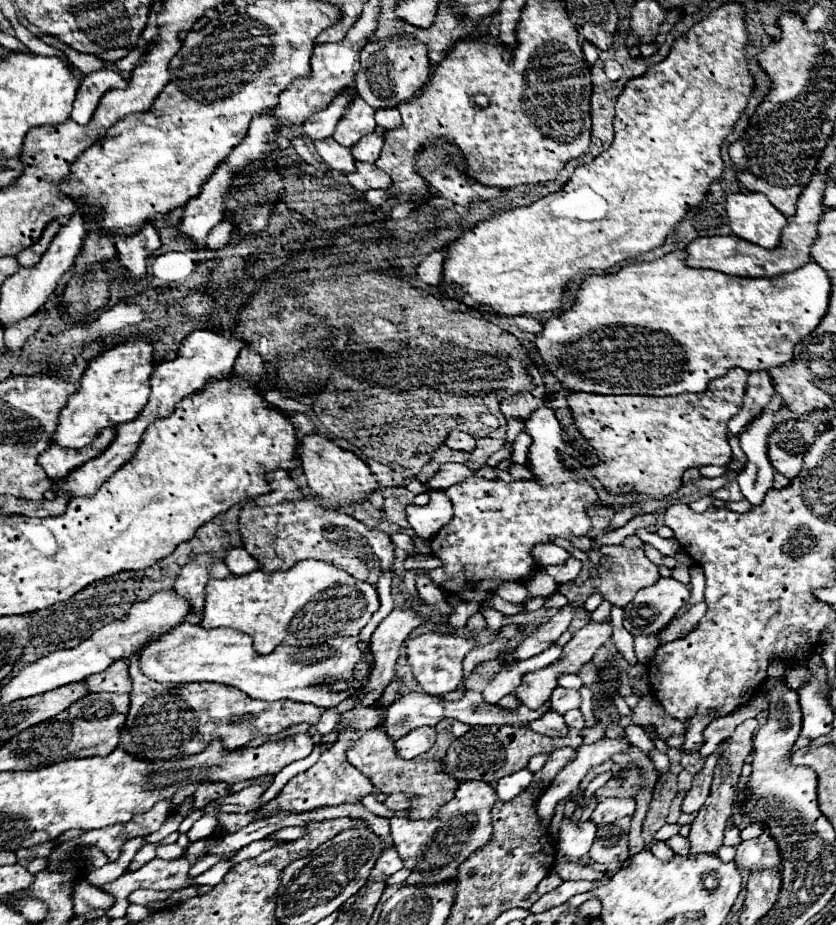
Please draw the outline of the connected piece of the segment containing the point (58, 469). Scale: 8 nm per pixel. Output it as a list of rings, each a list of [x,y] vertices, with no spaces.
[[[105,429],[89,447],[83,447],[83,449],[63,449],[63,447],[51,445],[39,457],[39,465],[47,471],[49,479],[63,481],[71,471],[75,471],[89,459],[97,457],[99,453],[103,453],[113,439],[115,439],[115,429]]]

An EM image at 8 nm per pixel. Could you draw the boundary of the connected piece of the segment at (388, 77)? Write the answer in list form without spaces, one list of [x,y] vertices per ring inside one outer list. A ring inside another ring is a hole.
[[[409,35],[397,37],[389,43],[369,41],[361,51],[361,69],[355,75],[355,89],[373,109],[397,107],[423,89],[429,79],[429,69],[431,65],[425,45]]]

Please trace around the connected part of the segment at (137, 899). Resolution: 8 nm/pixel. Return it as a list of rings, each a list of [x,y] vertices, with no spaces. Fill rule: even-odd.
[[[137,889],[133,891],[127,899],[129,903],[139,903],[139,905],[149,905],[151,901],[165,901],[171,897],[171,891],[151,891],[151,889]]]

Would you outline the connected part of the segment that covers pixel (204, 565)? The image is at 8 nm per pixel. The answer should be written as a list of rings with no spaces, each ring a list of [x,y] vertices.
[[[201,555],[201,557],[195,557],[193,561],[189,561],[181,569],[181,573],[175,581],[175,591],[191,601],[193,613],[201,613],[203,605],[205,605],[207,583],[215,577],[227,577],[227,575],[231,575],[231,571],[225,565],[225,561],[221,561],[219,557]]]

